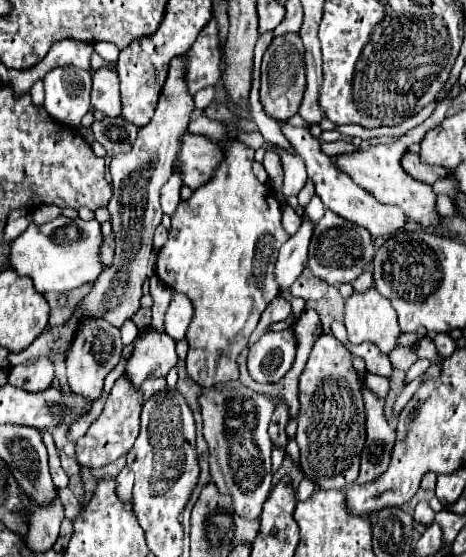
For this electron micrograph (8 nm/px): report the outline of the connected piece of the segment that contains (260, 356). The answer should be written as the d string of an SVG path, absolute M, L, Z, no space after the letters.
M291 330L267 332L251 348L247 368L255 382L281 380L295 362L295 336Z

